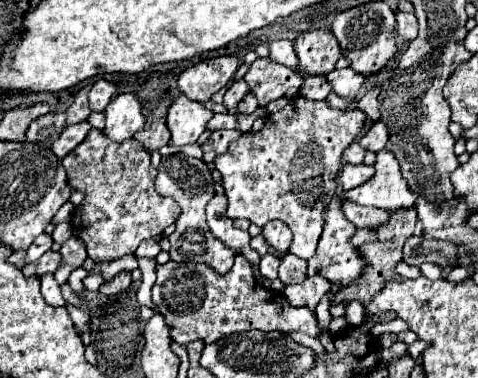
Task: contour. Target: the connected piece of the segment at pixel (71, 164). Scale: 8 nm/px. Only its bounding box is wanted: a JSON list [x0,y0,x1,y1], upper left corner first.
[61,129,181,263]

